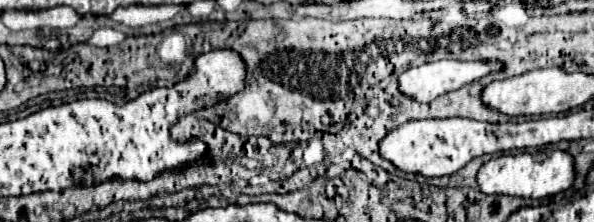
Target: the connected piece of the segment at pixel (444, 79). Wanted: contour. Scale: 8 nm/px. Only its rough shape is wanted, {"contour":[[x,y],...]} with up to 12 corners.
{"contour":[[439,60],[399,76],[403,94],[431,102],[499,72],[499,60]]}

